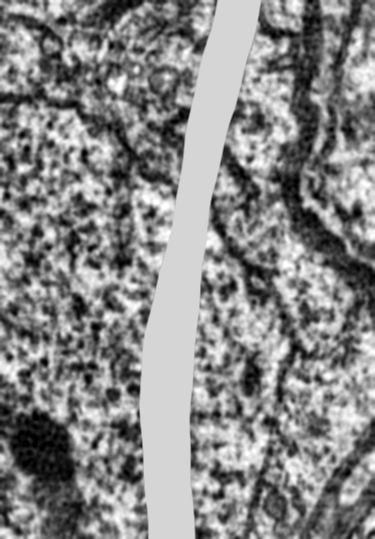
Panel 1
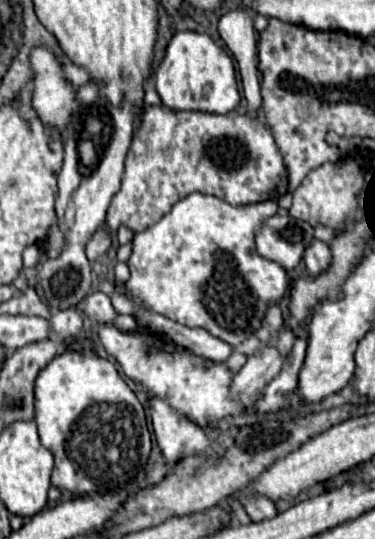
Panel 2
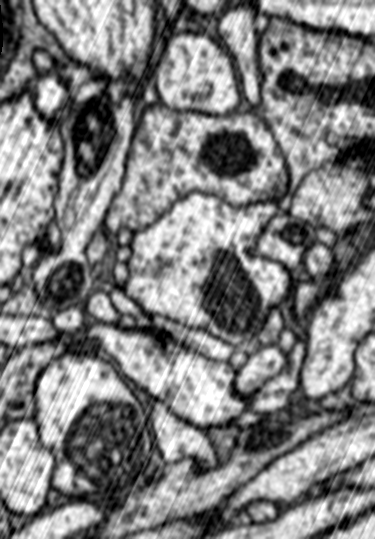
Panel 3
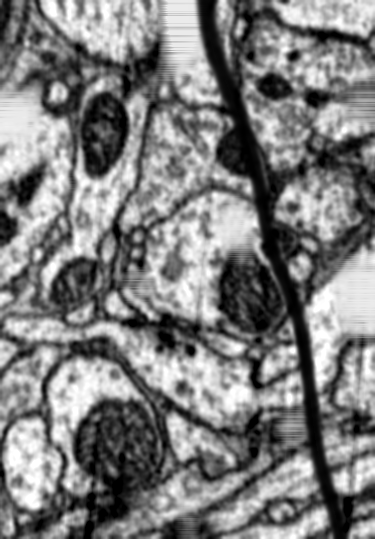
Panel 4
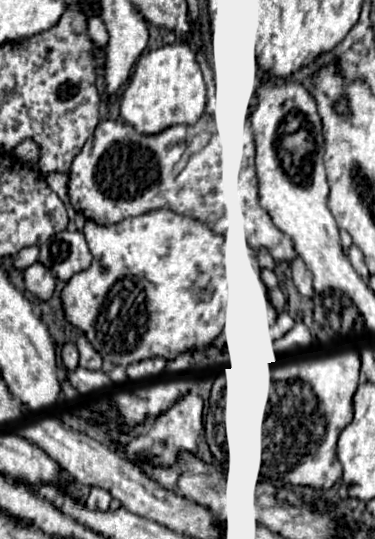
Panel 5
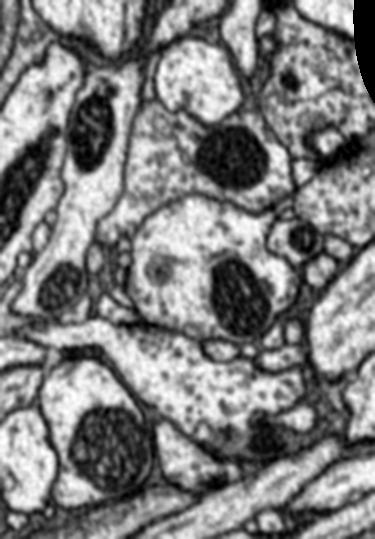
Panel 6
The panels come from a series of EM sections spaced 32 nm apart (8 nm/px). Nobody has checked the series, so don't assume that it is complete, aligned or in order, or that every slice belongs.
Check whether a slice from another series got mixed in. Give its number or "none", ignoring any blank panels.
1

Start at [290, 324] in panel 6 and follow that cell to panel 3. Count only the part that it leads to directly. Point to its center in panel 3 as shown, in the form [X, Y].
[287, 340]

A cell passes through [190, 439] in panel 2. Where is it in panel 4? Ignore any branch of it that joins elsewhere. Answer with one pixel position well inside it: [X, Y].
[190, 440]

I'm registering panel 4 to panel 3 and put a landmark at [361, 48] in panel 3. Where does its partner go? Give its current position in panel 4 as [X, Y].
[354, 50]

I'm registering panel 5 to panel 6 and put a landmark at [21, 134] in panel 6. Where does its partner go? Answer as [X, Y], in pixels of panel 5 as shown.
[368, 146]

